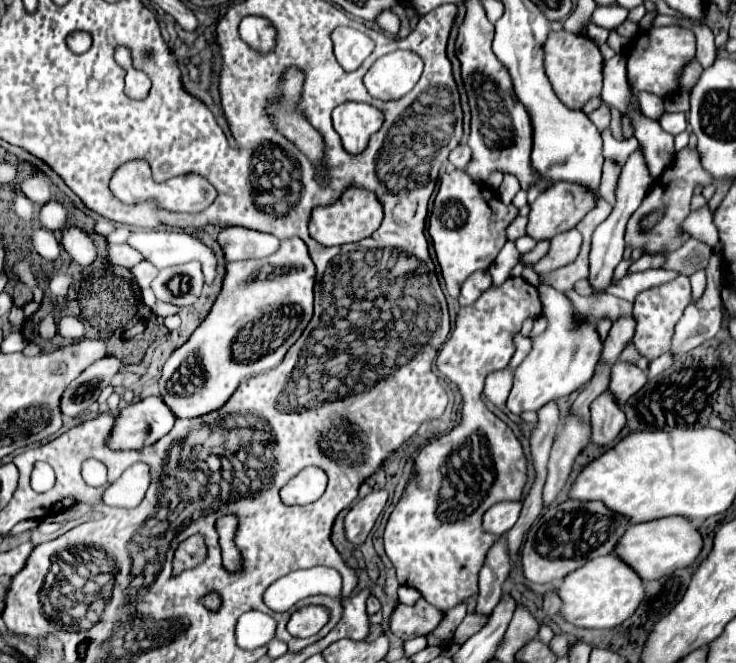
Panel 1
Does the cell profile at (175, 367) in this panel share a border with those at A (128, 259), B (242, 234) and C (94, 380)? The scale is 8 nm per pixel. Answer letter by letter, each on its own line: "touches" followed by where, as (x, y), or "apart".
A: apart
B: touches (247, 259)
C: apart

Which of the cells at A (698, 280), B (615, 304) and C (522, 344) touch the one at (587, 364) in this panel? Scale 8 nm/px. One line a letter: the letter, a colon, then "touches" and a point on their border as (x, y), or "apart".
A: apart
B: touches (576, 309)
C: touches (526, 356)

